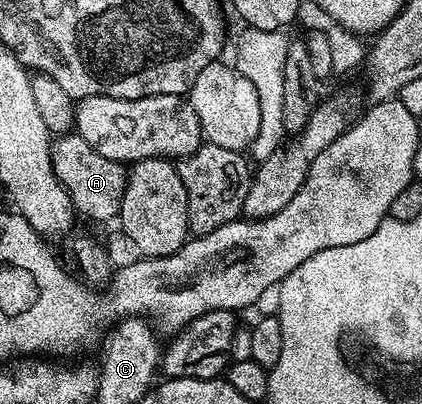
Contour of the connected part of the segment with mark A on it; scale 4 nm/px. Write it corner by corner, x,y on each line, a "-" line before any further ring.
61,134
52,141
51,162
55,178
59,178
71,198
74,209
80,215
82,212
89,220
109,220
120,213
127,179
127,168
121,161
103,158
103,154
91,150
91,146
87,146
81,136

